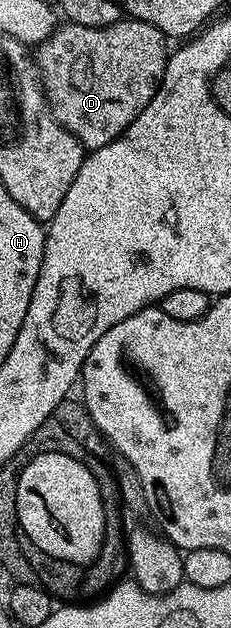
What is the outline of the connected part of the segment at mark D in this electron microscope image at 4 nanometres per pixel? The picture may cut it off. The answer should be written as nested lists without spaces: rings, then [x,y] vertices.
[[[129,17],[117,19],[112,25],[108,25],[107,27],[89,27],[88,25],[76,25],[75,23],[66,21],[55,27],[54,32],[43,43],[37,44],[33,56],[42,81],[42,90],[46,93],[46,98],[52,108],[54,120],[64,129],[68,129],[74,134],[82,142],[82,146],[87,152],[91,152],[100,149],[104,145],[108,145],[116,137],[120,137],[120,133],[124,133],[124,129],[128,129],[128,125],[132,125],[132,121],[136,121],[136,117],[140,117],[140,113],[144,113],[148,101],[152,101],[152,97],[156,97],[158,86],[164,77],[164,69],[166,68],[168,40],[165,35],[160,33],[160,29],[156,29],[139,19]]]

